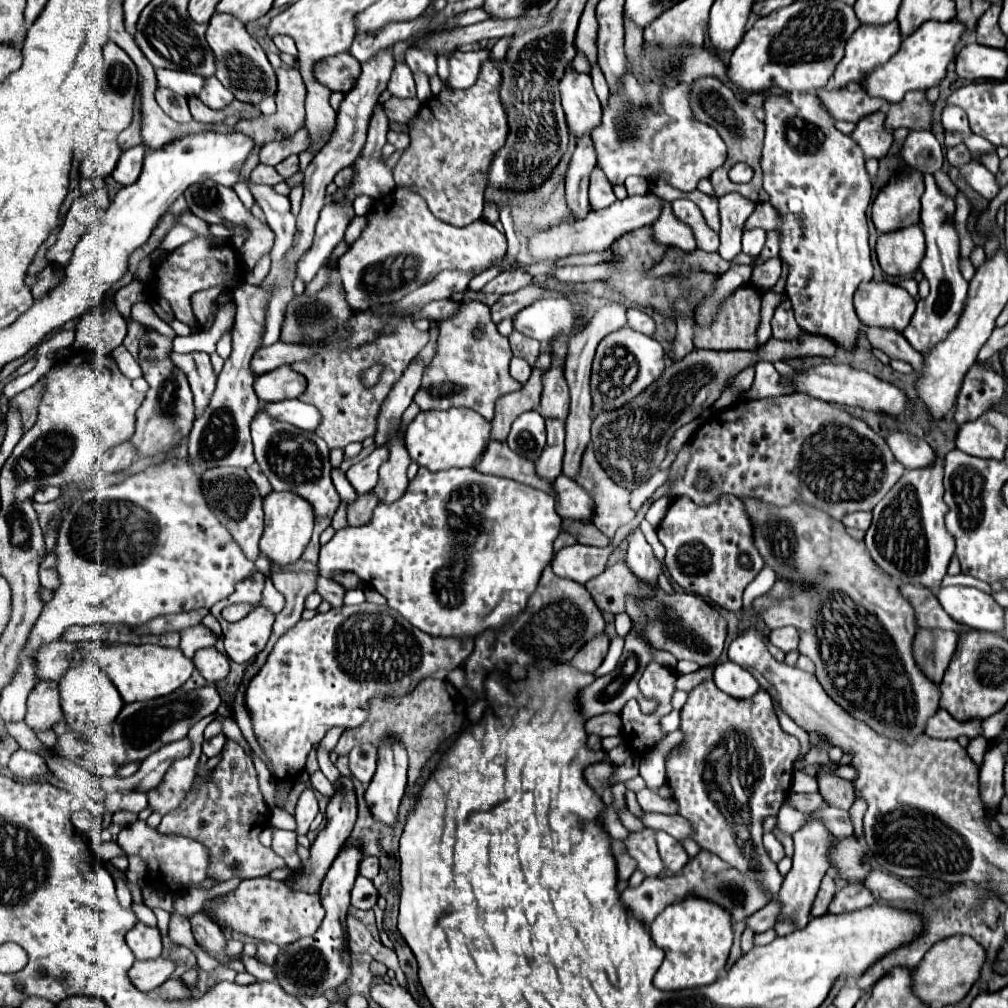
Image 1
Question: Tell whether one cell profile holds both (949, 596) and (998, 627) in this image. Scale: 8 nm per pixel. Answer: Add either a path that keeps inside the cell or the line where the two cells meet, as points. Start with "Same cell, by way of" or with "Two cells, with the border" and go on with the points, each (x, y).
Same cell, by way of (974, 618)

